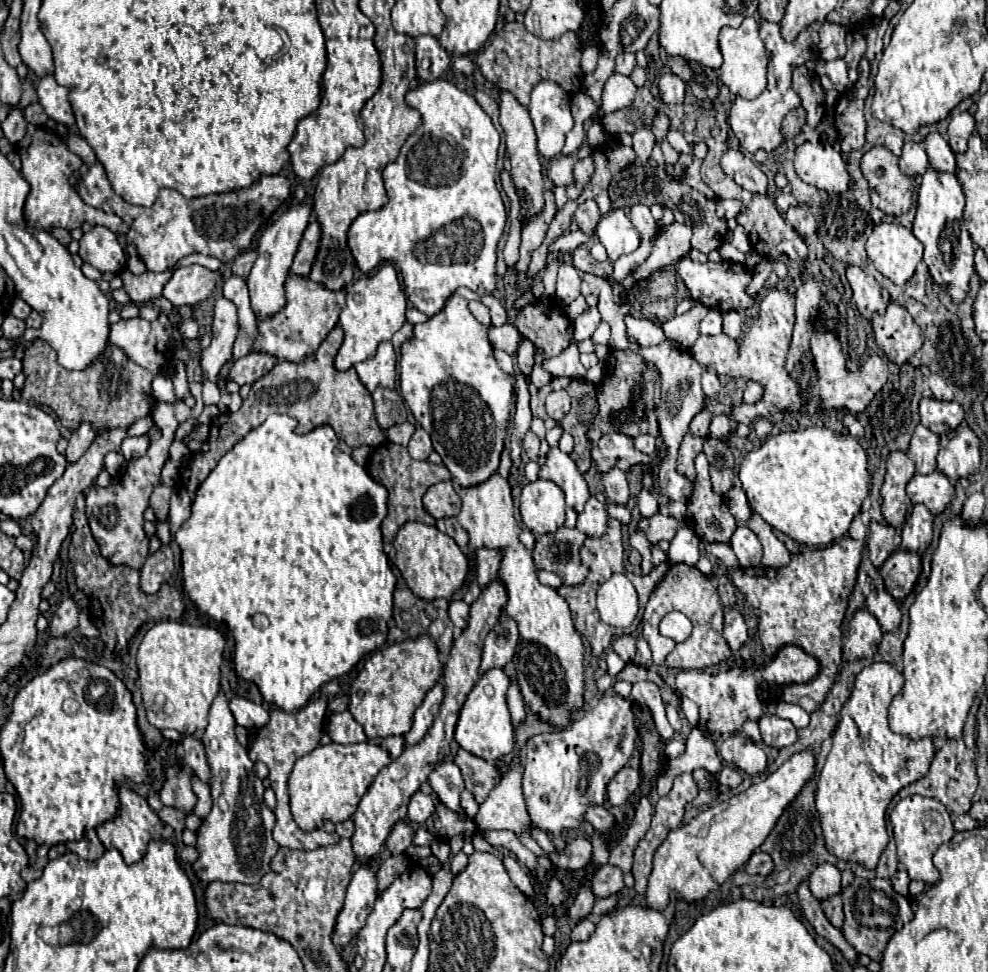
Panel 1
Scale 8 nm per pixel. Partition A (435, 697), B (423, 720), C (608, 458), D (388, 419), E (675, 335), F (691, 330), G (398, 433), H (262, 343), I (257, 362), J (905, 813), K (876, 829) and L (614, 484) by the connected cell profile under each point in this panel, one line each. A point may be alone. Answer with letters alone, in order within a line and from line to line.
A B
C
D
E F
G
H
I
J
K
L

